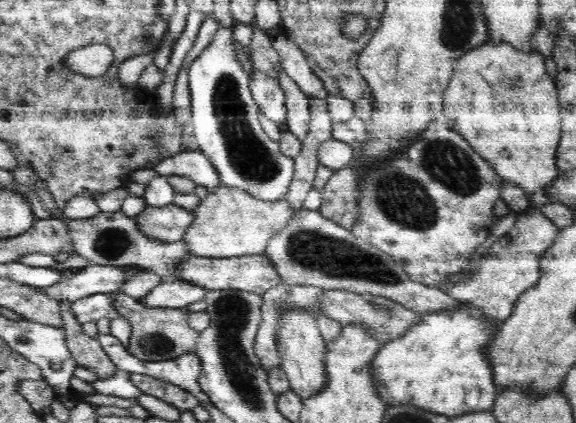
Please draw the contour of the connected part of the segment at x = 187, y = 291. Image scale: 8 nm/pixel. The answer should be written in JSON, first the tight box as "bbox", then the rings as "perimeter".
{"bbox":[142,278,209,308],"perimeter":[[[178,278],[173,281],[161,281],[152,288],[142,303],[152,308],[186,308],[198,300],[204,300],[209,290],[198,284],[188,283]]]}

